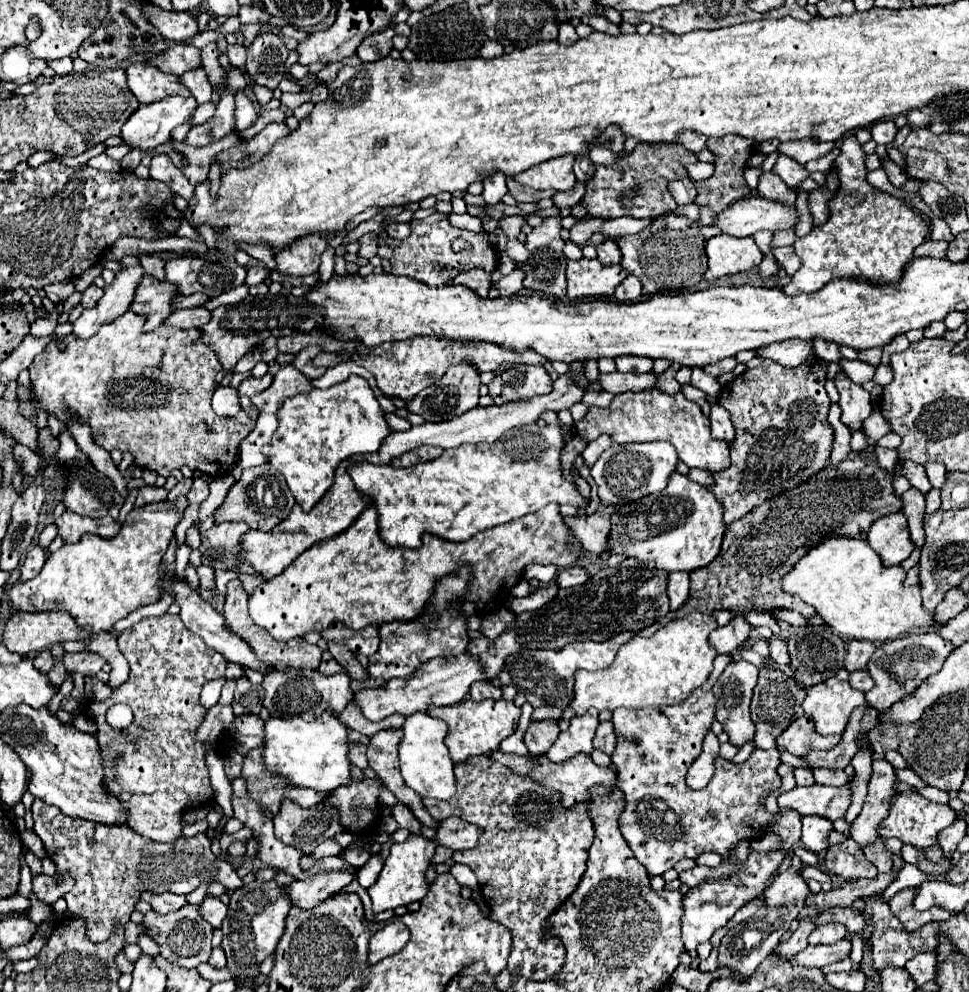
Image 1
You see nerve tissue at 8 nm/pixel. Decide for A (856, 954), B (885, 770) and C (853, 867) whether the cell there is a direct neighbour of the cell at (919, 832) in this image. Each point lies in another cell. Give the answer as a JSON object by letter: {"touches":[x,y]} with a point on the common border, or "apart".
{"A":"apart","B":{"touches":[885,817]},"C":"apart"}

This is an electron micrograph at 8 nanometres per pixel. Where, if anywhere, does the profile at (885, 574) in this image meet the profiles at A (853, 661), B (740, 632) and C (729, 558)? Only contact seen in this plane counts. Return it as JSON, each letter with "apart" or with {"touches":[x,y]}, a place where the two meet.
{"A":{"touches":[862,639]},"B":"apart","C":{"touches":[798,560]}}

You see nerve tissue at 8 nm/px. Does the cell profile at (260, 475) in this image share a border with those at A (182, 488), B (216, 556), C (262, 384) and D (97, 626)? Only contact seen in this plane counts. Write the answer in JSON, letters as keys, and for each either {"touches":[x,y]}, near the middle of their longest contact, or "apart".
{"A":"apart","B":{"touches":[234,521]},"C":"apart","D":"apart"}

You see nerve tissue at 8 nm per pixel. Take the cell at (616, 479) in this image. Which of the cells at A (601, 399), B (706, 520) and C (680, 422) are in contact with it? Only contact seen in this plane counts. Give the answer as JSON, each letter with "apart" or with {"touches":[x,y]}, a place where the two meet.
{"A":"apart","B":{"touches":[649,493]},"C":{"touches":[651,441]}}

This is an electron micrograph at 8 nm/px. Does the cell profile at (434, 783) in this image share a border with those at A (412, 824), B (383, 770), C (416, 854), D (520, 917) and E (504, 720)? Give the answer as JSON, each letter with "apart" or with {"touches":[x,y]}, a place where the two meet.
{"A":"apart","B":{"touches":[400,770]},"C":"apart","D":{"touches":[455,791]},"E":{"touches":[446,736]}}

